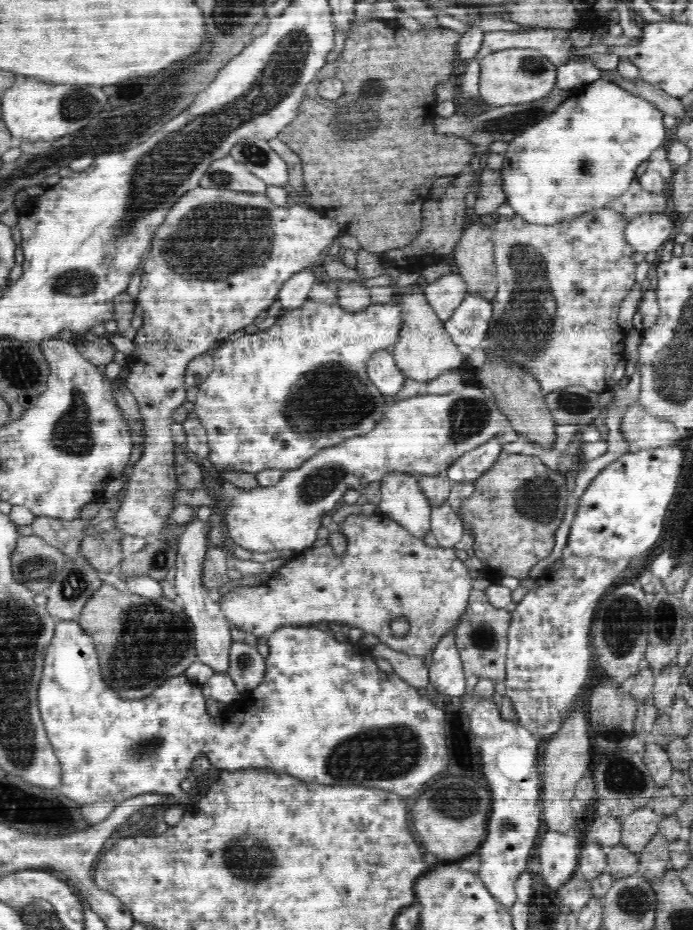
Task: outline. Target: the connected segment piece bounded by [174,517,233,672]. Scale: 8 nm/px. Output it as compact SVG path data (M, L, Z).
M194 517L185 525L180 534L178 554L176 556L176 574L174 585L177 590L178 602L184 607L184 613L188 615L195 634L195 649L197 660L208 665L214 672L227 672L229 667L230 647L232 636L230 635L230 623L224 618L220 606L212 599L213 594L202 583L202 568L208 545L208 521Z

